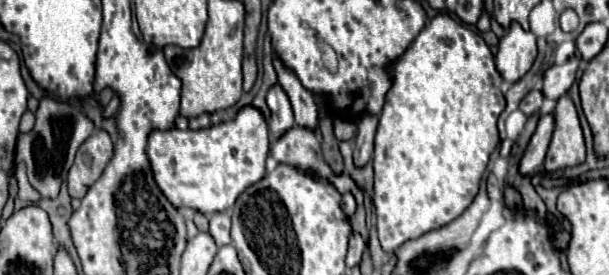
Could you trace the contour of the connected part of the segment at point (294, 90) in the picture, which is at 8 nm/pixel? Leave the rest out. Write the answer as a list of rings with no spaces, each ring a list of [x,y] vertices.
[[[274,57],[274,67],[276,67],[282,89],[290,97],[296,125],[320,135],[320,131],[318,131],[318,107],[316,107],[314,95],[302,87],[298,77],[290,69],[286,69],[278,57]]]

